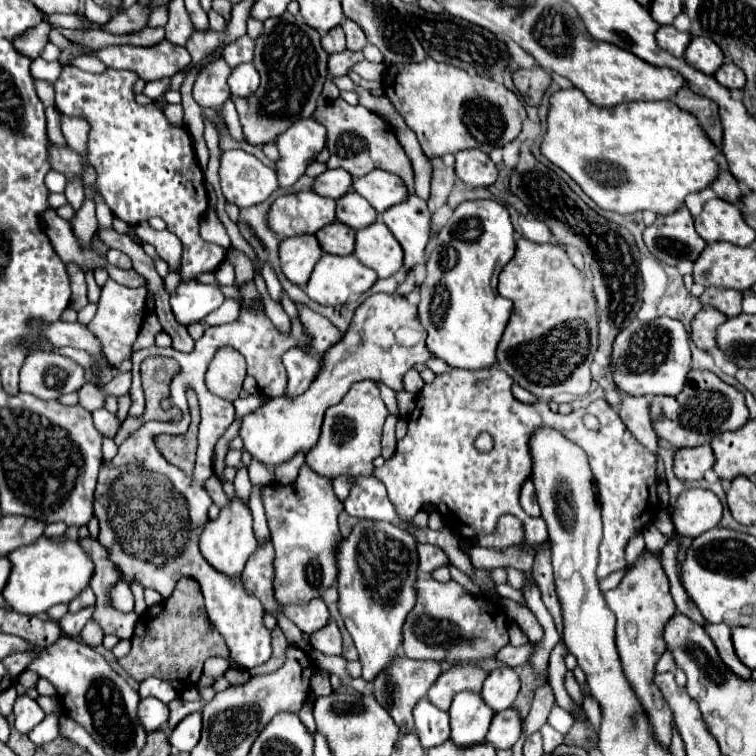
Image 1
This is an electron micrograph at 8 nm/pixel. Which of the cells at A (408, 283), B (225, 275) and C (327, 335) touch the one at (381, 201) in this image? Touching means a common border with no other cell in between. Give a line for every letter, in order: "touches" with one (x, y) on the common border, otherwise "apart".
A: apart
B: apart
C: apart

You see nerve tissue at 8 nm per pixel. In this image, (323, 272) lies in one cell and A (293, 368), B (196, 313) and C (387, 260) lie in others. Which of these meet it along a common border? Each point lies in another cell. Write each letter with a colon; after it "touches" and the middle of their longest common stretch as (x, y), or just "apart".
A: apart
B: apart
C: touches (366, 265)

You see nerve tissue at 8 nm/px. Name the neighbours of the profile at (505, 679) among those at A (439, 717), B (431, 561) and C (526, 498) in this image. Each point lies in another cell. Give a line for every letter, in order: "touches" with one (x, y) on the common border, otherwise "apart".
A: apart
B: apart
C: apart

